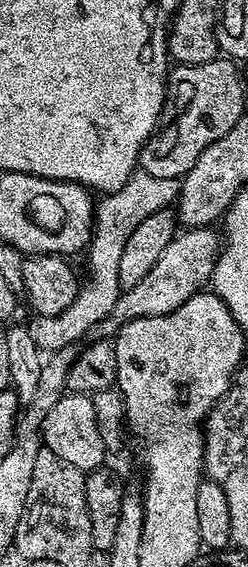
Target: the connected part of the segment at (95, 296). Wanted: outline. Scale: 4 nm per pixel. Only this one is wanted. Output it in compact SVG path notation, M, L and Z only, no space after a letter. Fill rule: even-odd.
M136 168L120 191L102 196L95 206L95 222L92 225L91 242L87 248L89 255L89 275L84 280L73 303L55 316L36 316L29 328L39 349L52 353L67 345L76 344L81 337L86 338L92 327L107 317L116 306L121 292L120 263L125 251L126 240L133 235L135 228L149 215L172 206L179 196L180 178L162 179L149 175L144 169Z

